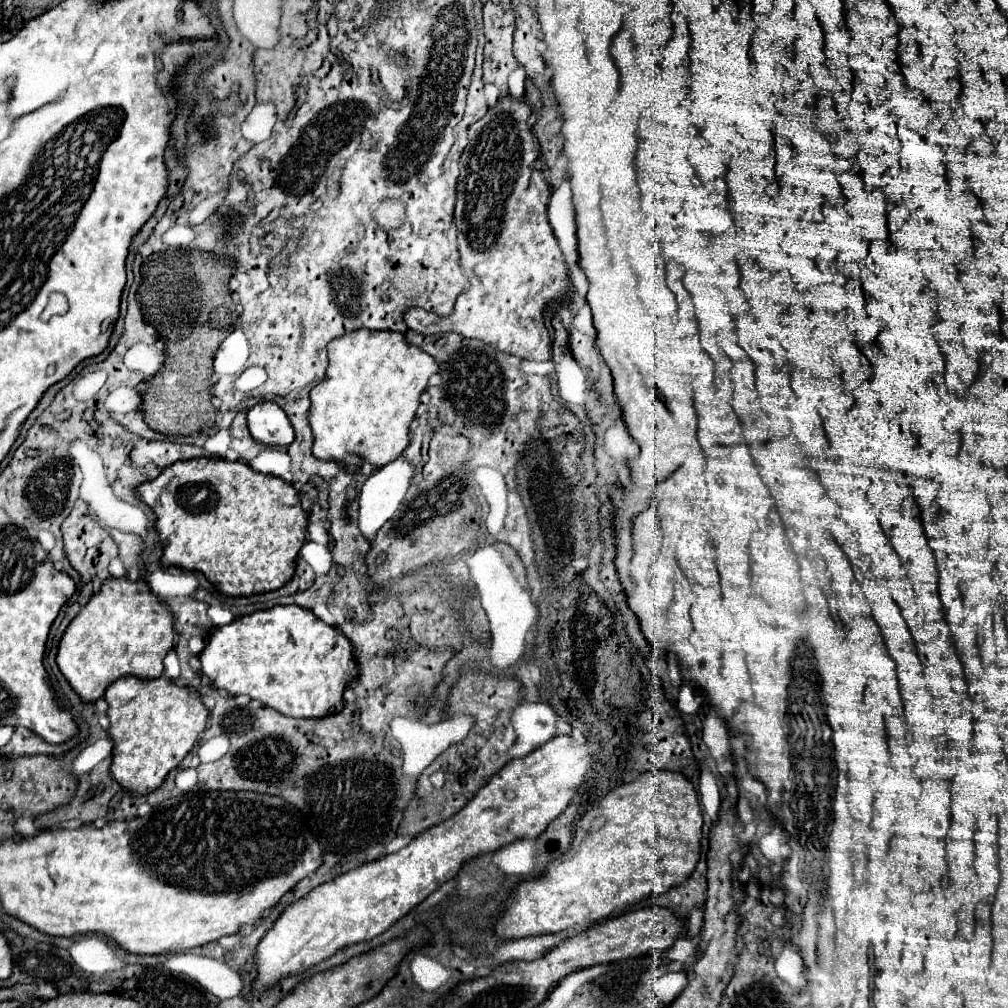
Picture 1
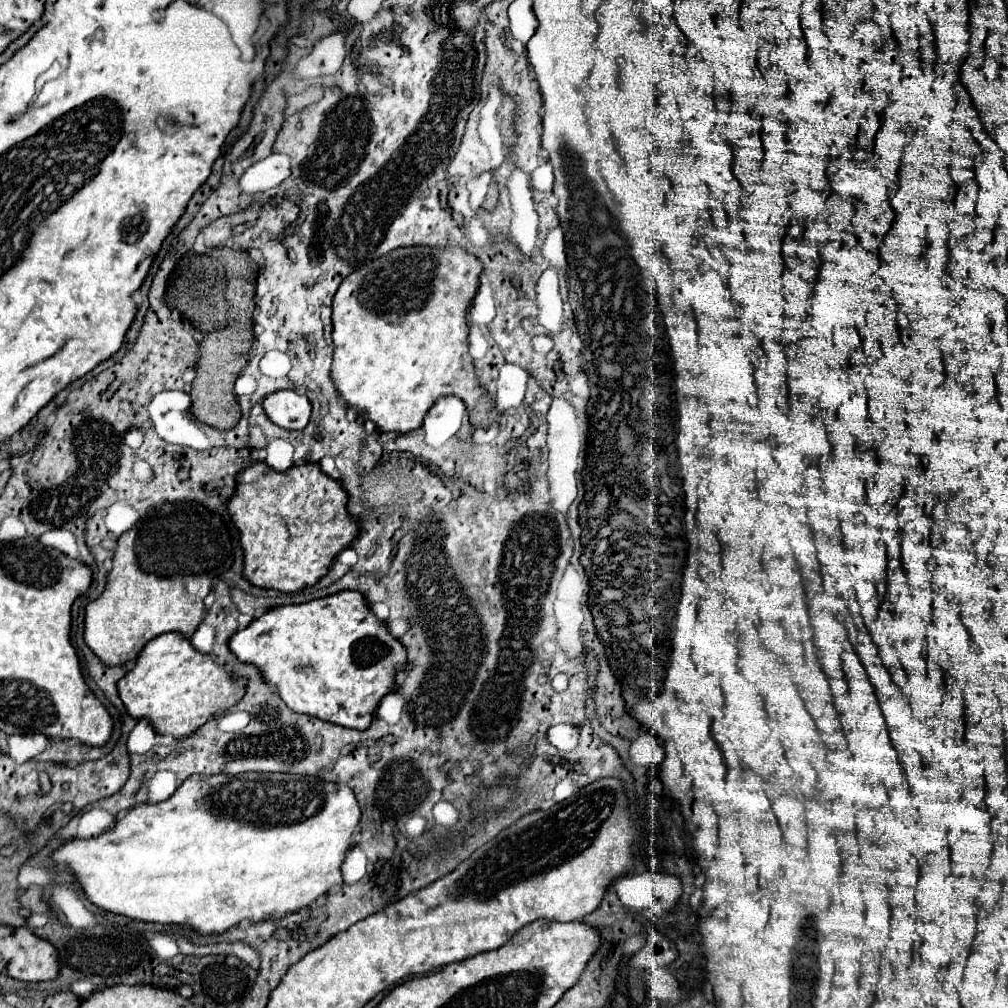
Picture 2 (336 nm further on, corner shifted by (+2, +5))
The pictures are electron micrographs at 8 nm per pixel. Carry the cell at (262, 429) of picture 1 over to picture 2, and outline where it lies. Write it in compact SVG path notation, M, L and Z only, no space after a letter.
M275 391L263 399L263 411L265 415L279 427L297 431L303 429L309 423L311 415L311 403L305 395L299 395L297 391Z

